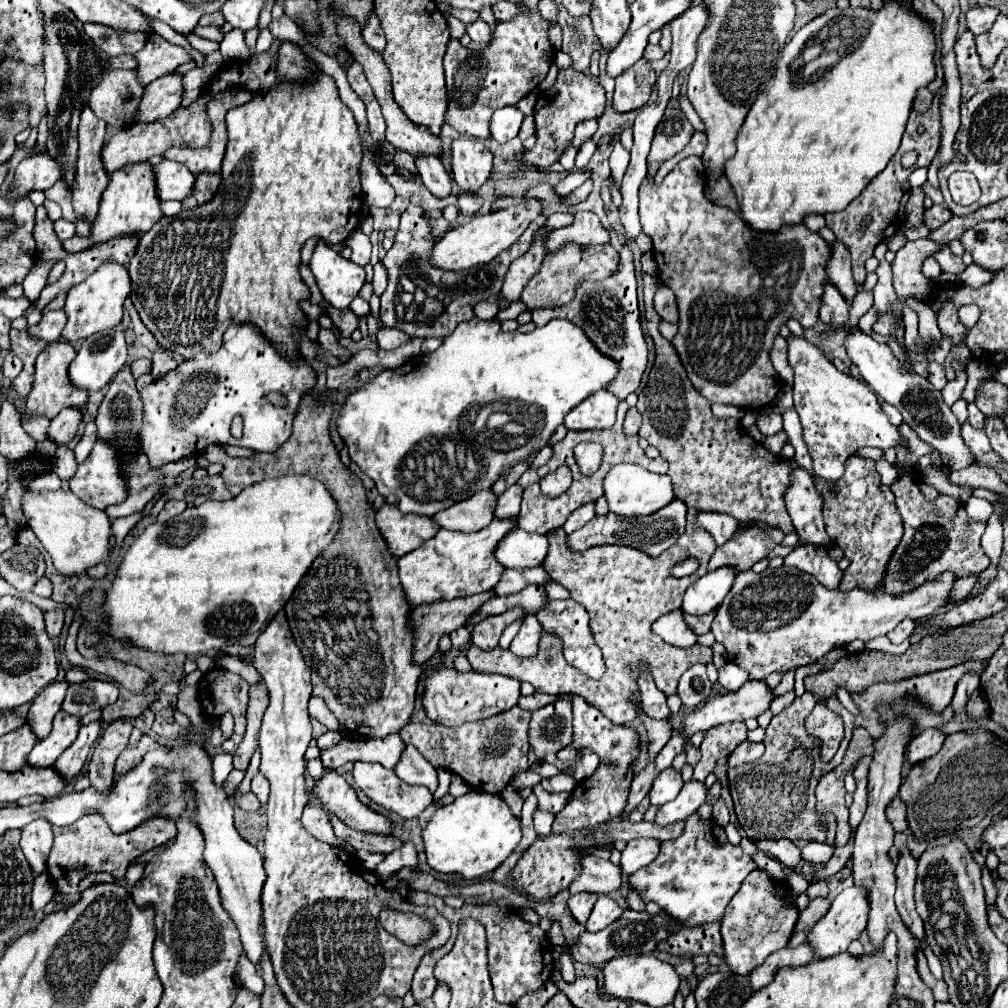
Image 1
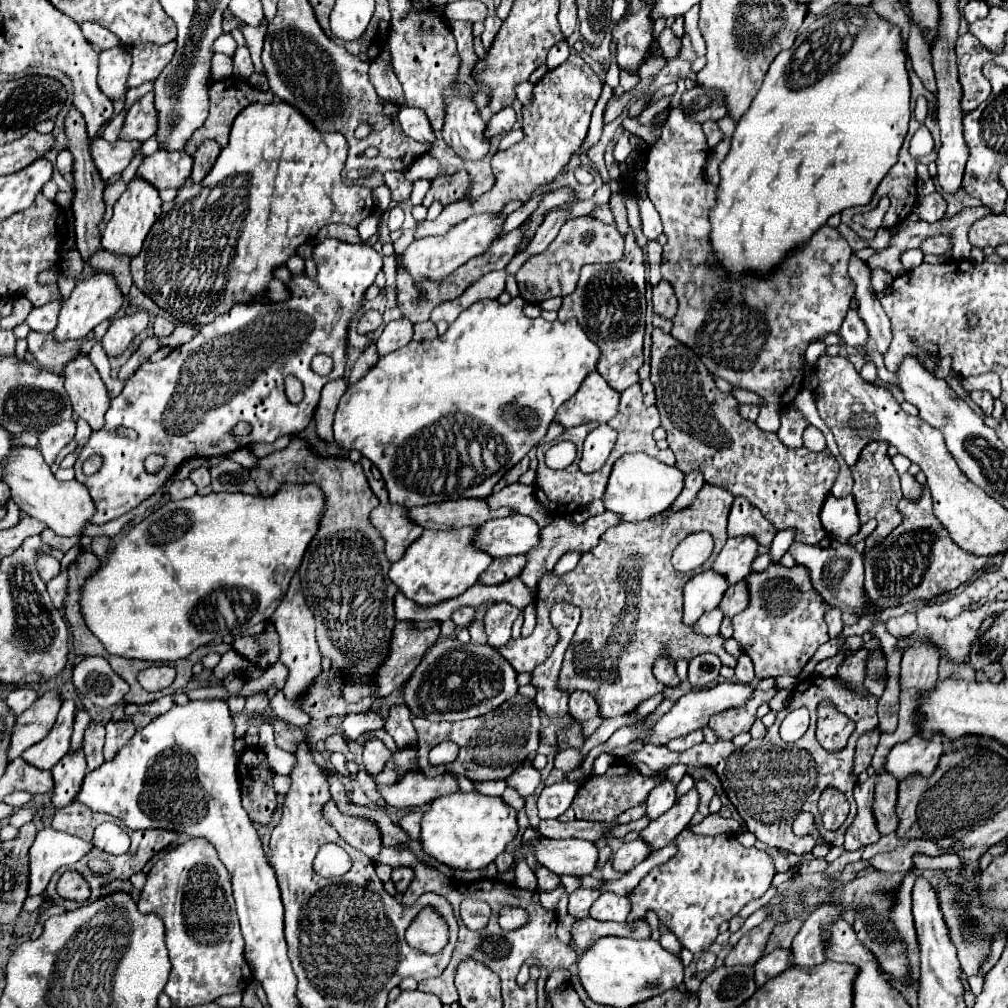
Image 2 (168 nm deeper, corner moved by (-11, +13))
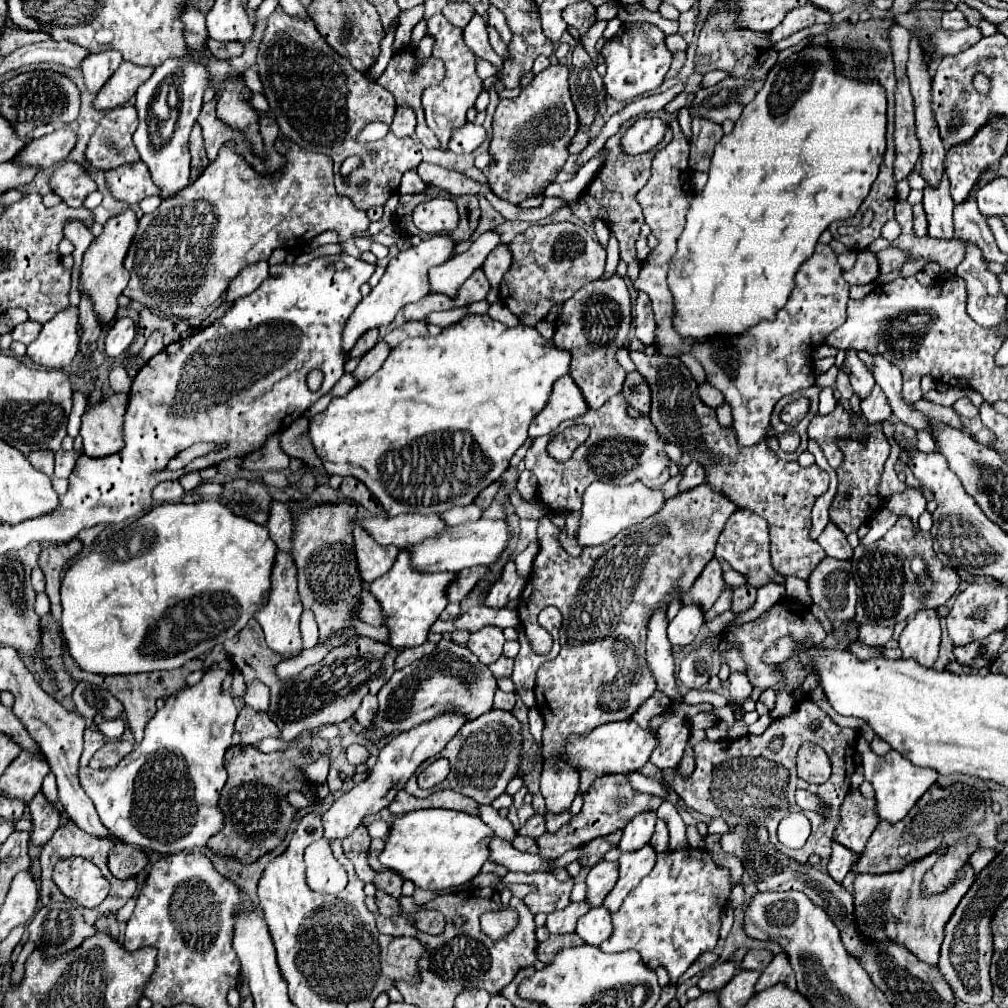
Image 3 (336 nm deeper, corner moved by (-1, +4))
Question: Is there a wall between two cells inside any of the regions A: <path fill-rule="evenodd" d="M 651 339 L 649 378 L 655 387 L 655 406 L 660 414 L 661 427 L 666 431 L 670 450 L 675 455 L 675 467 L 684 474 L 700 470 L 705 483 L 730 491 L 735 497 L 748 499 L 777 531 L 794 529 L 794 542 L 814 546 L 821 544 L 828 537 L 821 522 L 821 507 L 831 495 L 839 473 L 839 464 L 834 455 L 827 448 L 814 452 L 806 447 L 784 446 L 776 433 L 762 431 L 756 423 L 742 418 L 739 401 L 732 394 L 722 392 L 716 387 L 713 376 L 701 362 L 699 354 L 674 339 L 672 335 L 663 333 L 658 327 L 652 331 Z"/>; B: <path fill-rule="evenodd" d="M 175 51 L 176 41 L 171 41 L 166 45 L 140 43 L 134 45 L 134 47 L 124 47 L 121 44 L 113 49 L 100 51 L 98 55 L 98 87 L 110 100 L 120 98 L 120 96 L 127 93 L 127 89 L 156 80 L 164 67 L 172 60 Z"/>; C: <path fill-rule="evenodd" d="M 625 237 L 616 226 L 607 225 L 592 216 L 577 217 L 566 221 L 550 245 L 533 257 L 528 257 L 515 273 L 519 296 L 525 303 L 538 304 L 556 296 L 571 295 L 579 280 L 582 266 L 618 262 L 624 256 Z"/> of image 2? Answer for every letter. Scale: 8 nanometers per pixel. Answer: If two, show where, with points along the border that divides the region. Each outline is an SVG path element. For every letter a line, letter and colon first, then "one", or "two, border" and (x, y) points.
A: one
B: two, border (130, 47), (132, 61), (126, 80), (127, 88)
C: one

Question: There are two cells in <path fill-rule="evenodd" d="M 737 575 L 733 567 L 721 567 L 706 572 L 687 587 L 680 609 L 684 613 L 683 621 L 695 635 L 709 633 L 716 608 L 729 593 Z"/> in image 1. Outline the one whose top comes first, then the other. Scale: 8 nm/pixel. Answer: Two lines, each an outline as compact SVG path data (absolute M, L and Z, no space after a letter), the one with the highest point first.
M733 567L706 572L687 587L680 609L689 615L704 615L716 611L732 588L737 575Z
M716 611L704 615L683 614L683 621L694 632L695 635L707 634L710 631L711 624L715 619Z

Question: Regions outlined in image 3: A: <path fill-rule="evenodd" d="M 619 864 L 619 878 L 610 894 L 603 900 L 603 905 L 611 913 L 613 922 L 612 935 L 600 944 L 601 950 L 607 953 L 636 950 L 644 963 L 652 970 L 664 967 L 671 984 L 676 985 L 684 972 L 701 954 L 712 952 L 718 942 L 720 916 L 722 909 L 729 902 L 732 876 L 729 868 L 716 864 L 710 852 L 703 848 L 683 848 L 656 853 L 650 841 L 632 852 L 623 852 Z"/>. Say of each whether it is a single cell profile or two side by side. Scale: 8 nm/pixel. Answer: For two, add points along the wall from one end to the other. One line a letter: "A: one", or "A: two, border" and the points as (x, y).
A: two, border (658, 854), (651, 870), (625, 896), (619, 907), (611, 913)

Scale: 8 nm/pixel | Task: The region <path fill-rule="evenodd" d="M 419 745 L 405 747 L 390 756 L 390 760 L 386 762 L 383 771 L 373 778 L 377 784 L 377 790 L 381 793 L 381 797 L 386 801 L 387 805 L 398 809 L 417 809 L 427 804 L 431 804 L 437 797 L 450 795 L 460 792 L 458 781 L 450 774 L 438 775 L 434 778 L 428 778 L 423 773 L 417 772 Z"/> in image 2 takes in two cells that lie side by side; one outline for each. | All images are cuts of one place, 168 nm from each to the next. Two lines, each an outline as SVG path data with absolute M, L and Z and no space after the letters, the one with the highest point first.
M419 745L405 747L390 756L383 771L373 778L374 783L383 786L392 786L399 783L407 773L417 772Z
M420 772L407 773L402 777L399 783L392 786L377 785L377 790L381 793L381 797L386 801L387 805L398 809L417 809L427 804L431 804L437 797L450 795L460 792L456 778L450 774L438 775L434 778L428 778Z

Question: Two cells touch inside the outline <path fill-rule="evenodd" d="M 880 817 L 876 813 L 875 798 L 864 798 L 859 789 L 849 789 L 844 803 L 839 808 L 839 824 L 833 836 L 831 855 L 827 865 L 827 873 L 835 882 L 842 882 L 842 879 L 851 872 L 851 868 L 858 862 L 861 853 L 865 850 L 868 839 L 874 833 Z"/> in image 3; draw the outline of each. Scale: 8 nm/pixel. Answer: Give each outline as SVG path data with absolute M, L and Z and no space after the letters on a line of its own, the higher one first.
M849 789L849 795L839 808L839 824L833 841L853 852L862 853L878 821L875 798L864 798L859 789Z
M833 841L831 847L831 855L827 865L827 873L835 882L842 882L842 879L851 872L851 868L858 862L861 853L853 852L850 848L844 847L842 844Z

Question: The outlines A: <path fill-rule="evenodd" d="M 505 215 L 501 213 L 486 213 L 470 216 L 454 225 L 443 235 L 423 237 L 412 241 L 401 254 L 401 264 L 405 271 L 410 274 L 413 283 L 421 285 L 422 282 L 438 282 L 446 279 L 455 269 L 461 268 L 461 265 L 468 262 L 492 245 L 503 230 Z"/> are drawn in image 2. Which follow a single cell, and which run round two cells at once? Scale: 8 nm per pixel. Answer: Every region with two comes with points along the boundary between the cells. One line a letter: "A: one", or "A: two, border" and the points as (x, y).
A: one

